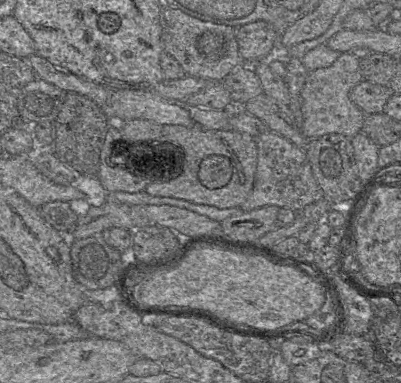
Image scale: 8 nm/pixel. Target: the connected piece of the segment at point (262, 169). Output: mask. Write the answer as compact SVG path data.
M272 131L262 133L256 138L256 143L257 170L254 186L249 197L239 206L242 211L250 212L267 205L300 211L319 198L320 187L314 178L304 148Z

